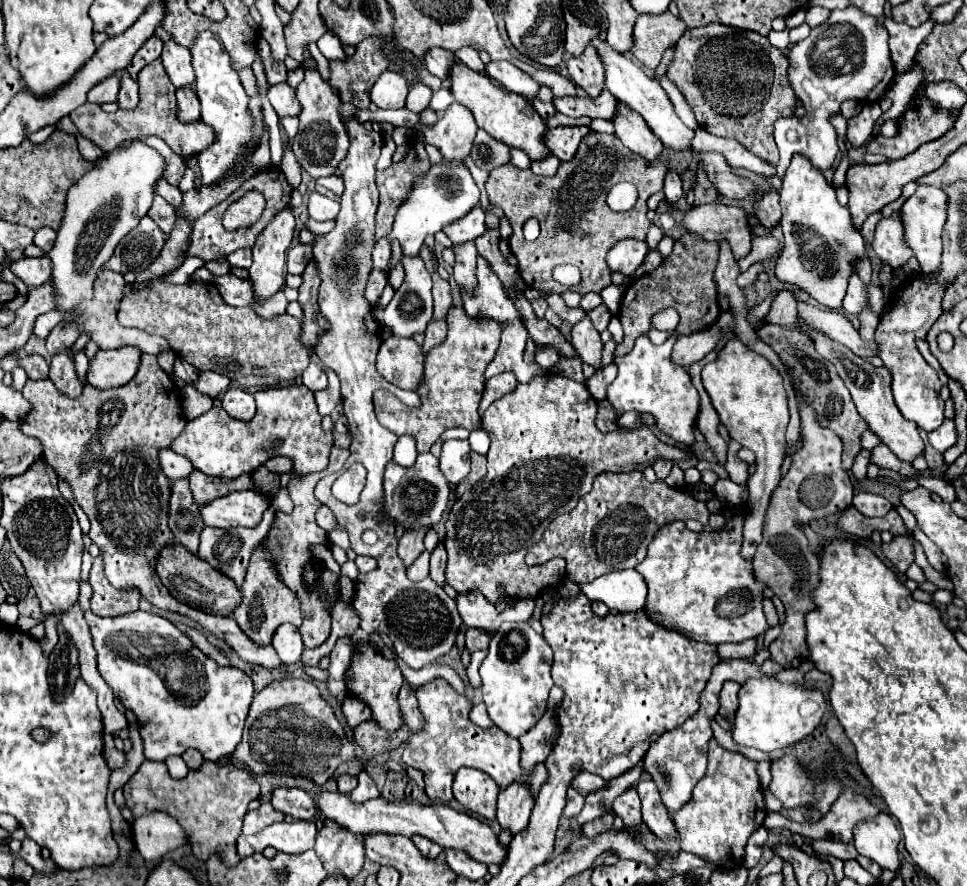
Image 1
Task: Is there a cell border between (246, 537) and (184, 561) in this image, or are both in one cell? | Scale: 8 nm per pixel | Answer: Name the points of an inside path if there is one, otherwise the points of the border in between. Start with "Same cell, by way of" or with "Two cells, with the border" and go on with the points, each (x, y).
Two cells, with the border (197, 555), (205, 559), (212, 567), (215, 567), (216, 571), (222, 572), (227, 578), (230, 578), (235, 583), (235, 586), (240, 589)

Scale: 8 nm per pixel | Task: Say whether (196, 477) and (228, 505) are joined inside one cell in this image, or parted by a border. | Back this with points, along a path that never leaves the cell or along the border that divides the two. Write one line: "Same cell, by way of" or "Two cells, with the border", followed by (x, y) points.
Two cells, with the border (199, 506), (202, 506), (206, 503), (211, 503), (212, 501), (219, 499), (220, 497), (231, 495), (233, 492), (251, 489)

